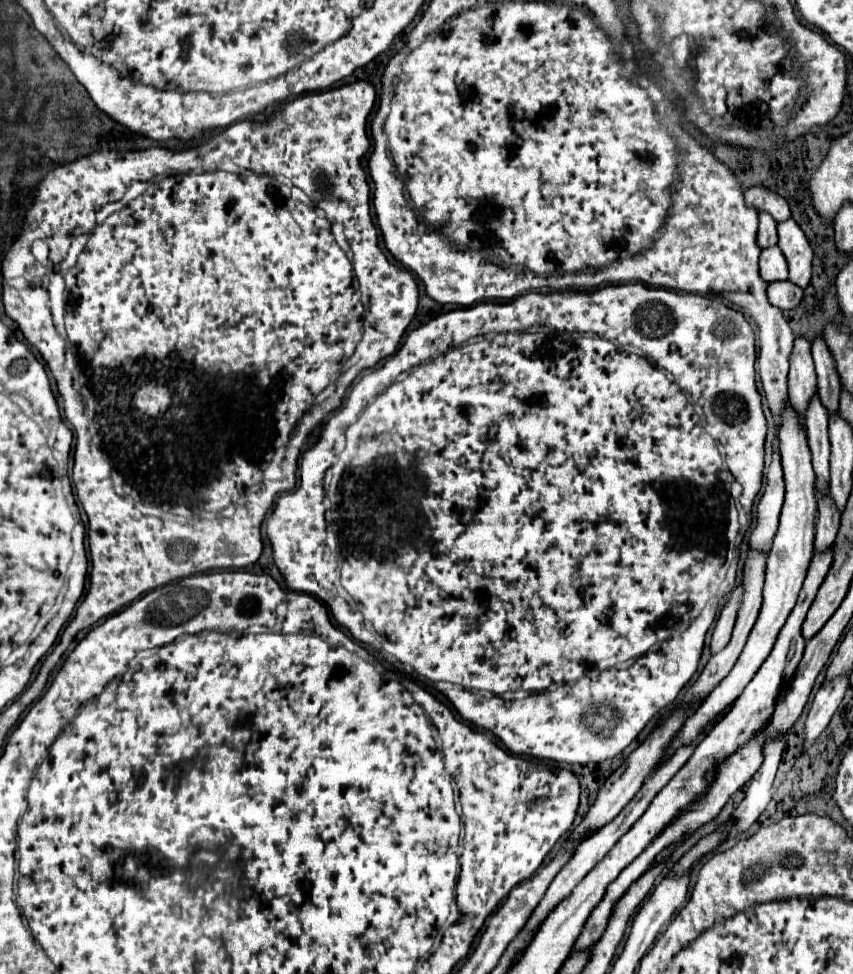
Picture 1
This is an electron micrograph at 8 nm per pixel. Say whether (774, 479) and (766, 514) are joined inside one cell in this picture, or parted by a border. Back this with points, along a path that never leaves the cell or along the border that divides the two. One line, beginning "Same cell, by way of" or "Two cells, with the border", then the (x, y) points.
Same cell, by way of (774, 497)

